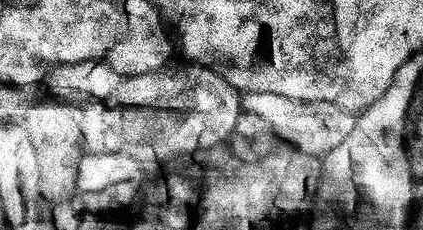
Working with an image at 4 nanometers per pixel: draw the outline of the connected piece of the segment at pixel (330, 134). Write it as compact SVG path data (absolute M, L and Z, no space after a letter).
M245 91L240 98L240 106L247 113L259 115L273 127L278 138L296 149L324 157L353 131L356 126L356 114L325 100L293 100L283 95L268 92Z

